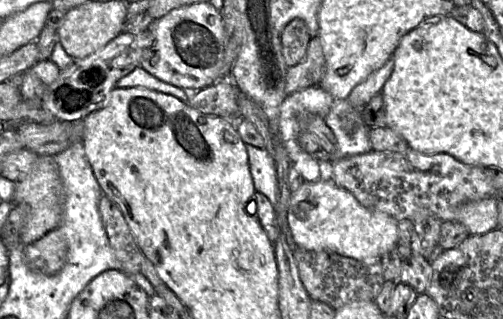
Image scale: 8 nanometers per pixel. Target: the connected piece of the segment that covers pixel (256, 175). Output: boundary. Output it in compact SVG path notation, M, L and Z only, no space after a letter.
M246 146L249 169L256 192L265 195L271 205L276 207L279 198L276 166L273 157L265 149Z

